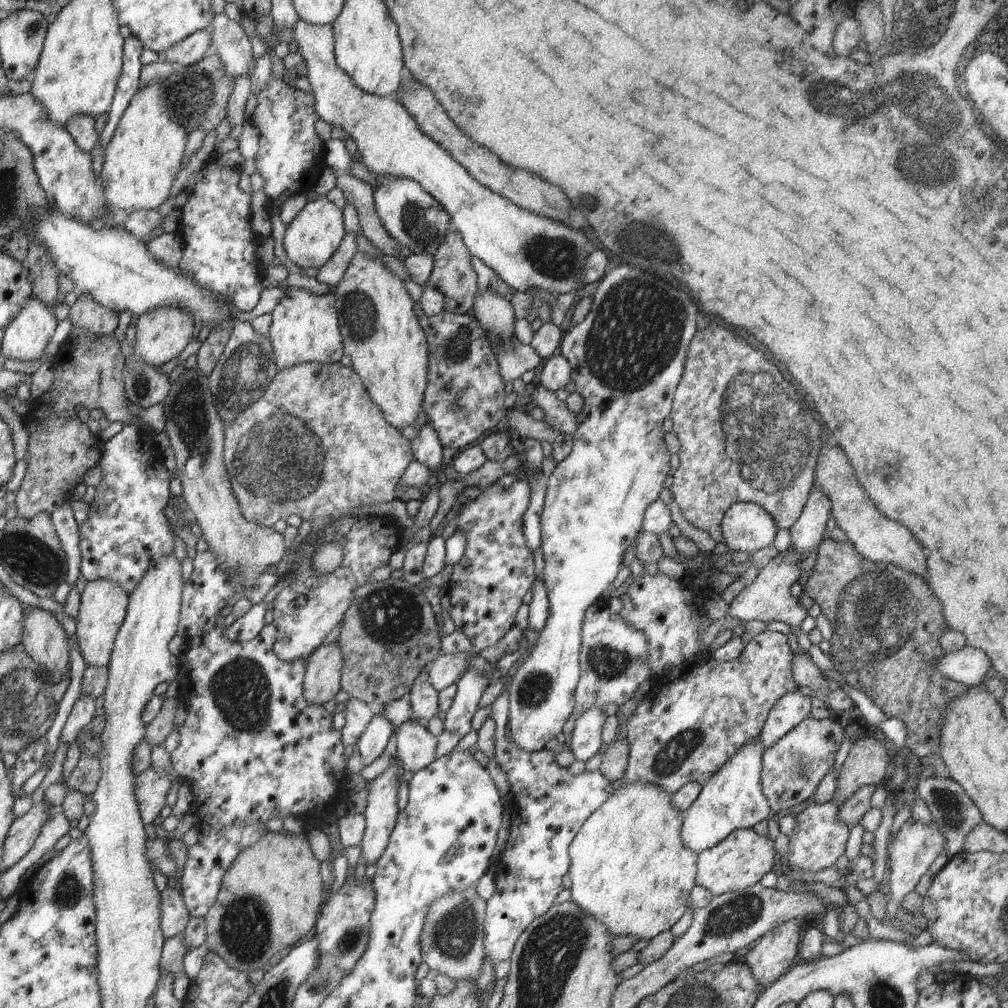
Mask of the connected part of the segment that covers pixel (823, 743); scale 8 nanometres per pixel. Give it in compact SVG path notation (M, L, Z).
M806 717L798 726L787 732L780 740L772 744L763 752L761 768L762 792L765 794L773 814L788 810L792 806L802 804L804 800L810 798L816 792L822 779L833 768L836 752L840 748L840 743L844 740L846 733L843 728L843 721L838 718L814 719Z

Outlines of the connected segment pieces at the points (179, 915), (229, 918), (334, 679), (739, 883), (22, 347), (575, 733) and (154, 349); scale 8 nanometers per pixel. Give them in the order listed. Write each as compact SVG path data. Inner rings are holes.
M179 887L166 888L161 893L161 931L166 939L184 933L190 914Z
M266 831L256 843L238 854L221 878L216 900L204 917L205 944L209 950L221 956L230 968L248 973L257 968L267 968L283 955L286 948L304 942L311 936L323 904L320 865L304 833Z
M338 641L322 643L306 658L303 695L313 705L335 700L341 689L341 670L344 659Z
M742 829L731 832L714 848L706 849L697 854L696 885L718 896L730 891L754 886L772 870L776 864L775 844L754 829Z
M32 294L5 326L1 352L11 359L35 361L44 354L56 327L52 308Z
M601 707L585 710L575 722L571 733L572 754L576 761L588 762L602 746L601 730L605 723L605 713Z
M158 307L141 314L136 319L136 337L134 341L134 352L139 354L149 365L161 367L172 358L181 355L194 332L195 320L193 316L182 307Z

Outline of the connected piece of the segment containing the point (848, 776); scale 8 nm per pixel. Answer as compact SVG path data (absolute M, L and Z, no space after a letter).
M871 735L853 742L837 778L837 790L832 800L838 806L863 786L879 786L890 757L886 747Z

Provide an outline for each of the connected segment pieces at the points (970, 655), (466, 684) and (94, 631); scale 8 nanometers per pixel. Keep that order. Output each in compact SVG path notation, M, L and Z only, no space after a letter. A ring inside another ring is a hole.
M967 644L961 651L944 652L937 669L944 676L972 688L984 682L986 674L990 672L991 662L983 650Z
M468 668L455 684L457 691L450 708L445 712L443 728L463 737L472 730L472 716L479 709L478 702L490 682L484 673Z
M110 579L88 581L81 593L79 613L76 618L76 641L86 664L106 667L114 648L116 635L126 618L129 594Z

